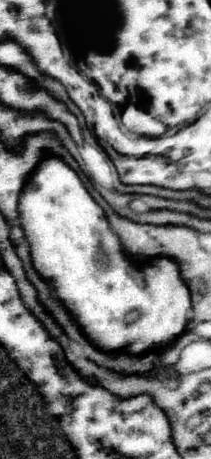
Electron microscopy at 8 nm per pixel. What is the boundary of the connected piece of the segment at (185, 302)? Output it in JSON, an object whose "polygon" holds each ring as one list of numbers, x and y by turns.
{"polygon":[[46,155,32,175,28,177,20,197,18,197,18,211,20,211,20,227,26,233,26,239,30,243,30,253,34,267,38,273,52,283,56,289,56,295,68,311,74,315,74,319,84,329,86,337,104,351,116,351,126,349,134,355,140,355,148,349,166,347,170,345,178,335,184,333,186,323,190,321,190,289,186,281,180,275,180,265,172,257,152,257,144,267,144,281,138,285,118,285,118,281,134,281,128,275,128,263,132,257,124,251,120,239,112,231,102,207,90,197,84,183,80,181,78,173,60,157]]}

